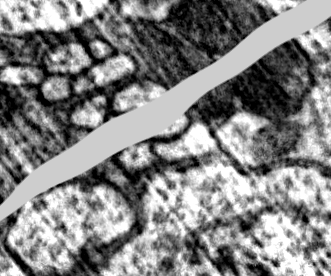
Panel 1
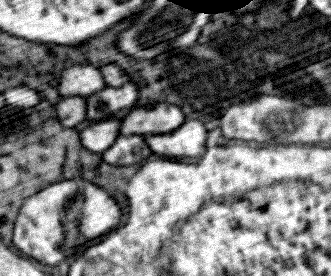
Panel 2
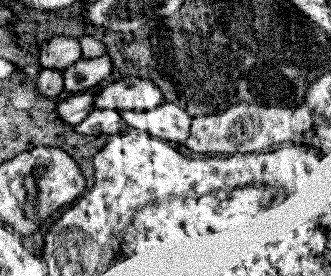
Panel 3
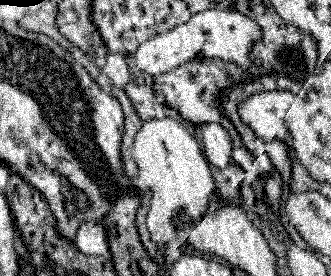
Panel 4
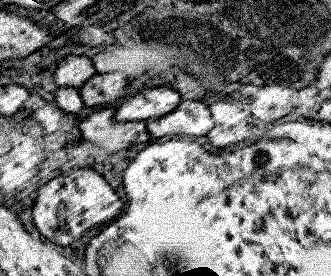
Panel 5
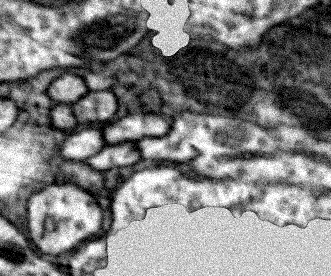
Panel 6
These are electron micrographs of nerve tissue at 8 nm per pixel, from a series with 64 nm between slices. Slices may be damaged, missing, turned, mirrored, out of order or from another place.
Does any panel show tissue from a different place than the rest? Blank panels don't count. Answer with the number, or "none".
4

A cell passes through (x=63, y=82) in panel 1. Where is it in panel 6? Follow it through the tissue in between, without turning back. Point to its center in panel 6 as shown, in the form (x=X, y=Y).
(x=63, y=117)

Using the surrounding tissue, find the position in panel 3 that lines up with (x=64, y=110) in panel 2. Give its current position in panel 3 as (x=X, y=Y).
(x=49, y=79)

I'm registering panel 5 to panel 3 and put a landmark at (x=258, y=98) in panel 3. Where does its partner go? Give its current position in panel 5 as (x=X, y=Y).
(x=257, y=74)

